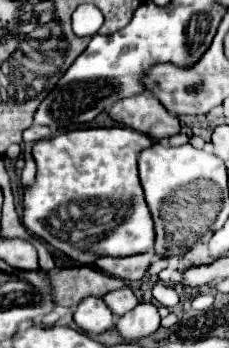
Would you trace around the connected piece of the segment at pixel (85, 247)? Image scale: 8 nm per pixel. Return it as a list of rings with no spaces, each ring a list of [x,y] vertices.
[[[124,126],[72,130],[48,140],[38,140],[32,146],[38,176],[34,186],[24,192],[26,228],[38,238],[46,240],[56,250],[82,264],[92,264],[100,256],[132,256],[140,252],[150,252],[154,246],[154,226],[144,200],[144,190],[138,180],[136,160],[138,154],[152,144],[152,138]]]

